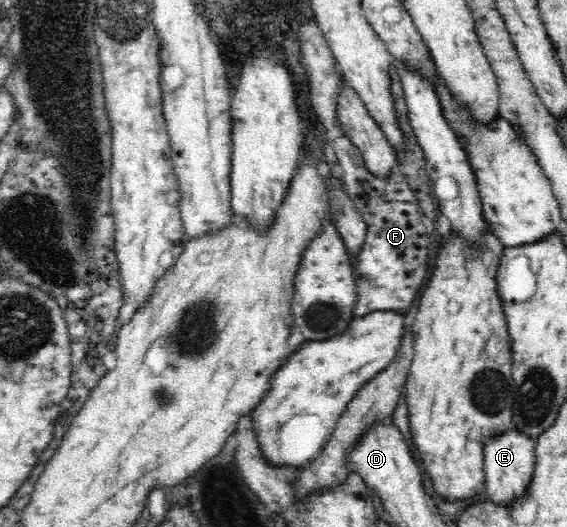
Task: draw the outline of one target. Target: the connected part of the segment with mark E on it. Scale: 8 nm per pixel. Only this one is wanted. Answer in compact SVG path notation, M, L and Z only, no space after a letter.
M515 426L485 441L483 454L486 491L493 502L508 505L524 496L534 473L535 445L536 439L522 433Z

